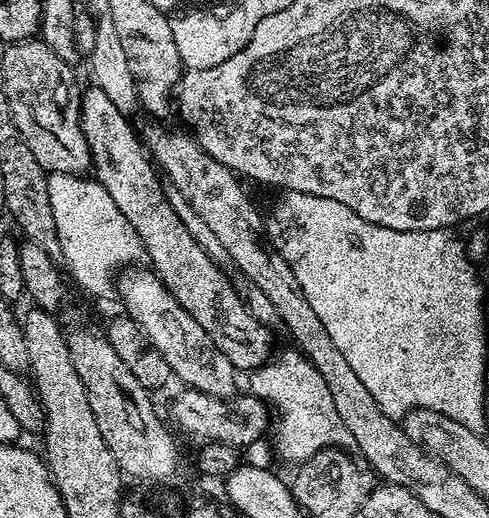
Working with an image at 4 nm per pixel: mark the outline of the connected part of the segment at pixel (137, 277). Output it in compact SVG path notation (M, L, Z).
M137 269L122 270L115 279L116 294L121 294L129 318L145 330L145 336L153 342L155 349L167 357L167 365L171 365L174 376L178 380L181 378L186 388L214 395L216 399L230 398L234 394L233 375L235 376L231 361L219 353L215 341L203 333L203 325L199 325L195 317L191 317L191 313L187 313L187 309L183 309L175 297L171 297L169 290L152 270L133 270Z

